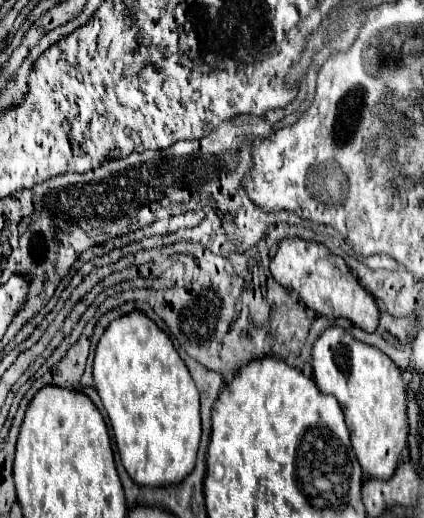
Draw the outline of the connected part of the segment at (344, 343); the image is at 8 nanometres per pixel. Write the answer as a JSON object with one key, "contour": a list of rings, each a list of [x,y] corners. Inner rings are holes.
{"contour":[[[327,327],[327,329],[317,337],[317,341],[313,343],[311,357],[313,357],[313,379],[315,379],[317,387],[319,387],[319,391],[325,393],[325,395],[333,395],[333,397],[337,397],[337,401],[339,401],[343,413],[345,413],[345,421],[347,421],[347,429],[349,429],[349,435],[351,435],[351,443],[353,443],[353,449],[355,449],[355,455],[357,455],[357,461],[359,461],[363,473],[365,473],[367,477],[375,477],[375,479],[389,479],[389,477],[393,475],[393,469],[399,465],[399,459],[401,459],[401,451],[403,451],[403,447],[407,445],[405,381],[401,379],[401,371],[399,371],[399,367],[397,367],[393,361],[389,361],[389,357],[385,357],[385,353],[381,353],[379,349],[373,349],[373,345],[365,345],[365,343],[357,341],[351,333],[347,333],[347,331],[341,329],[341,327]]]}

